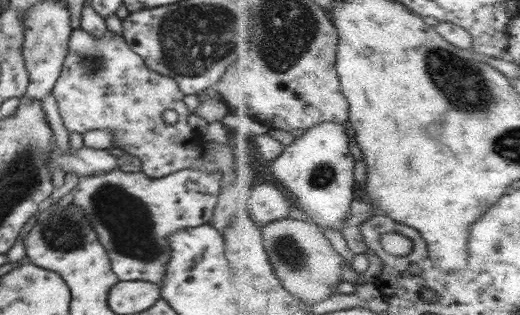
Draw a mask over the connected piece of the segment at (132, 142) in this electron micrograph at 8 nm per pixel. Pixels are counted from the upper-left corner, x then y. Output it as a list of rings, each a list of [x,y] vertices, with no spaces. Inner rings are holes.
[[[82,28],[72,30],[62,71],[54,83],[51,93],[58,103],[58,110],[68,132],[83,135],[86,131],[108,131],[112,135],[114,147],[121,148],[126,154],[141,159],[141,172],[146,173],[148,178],[167,177],[182,169],[207,170],[212,174],[220,172],[229,177],[225,170],[227,162],[220,161],[214,156],[184,157],[182,155],[180,157],[178,155],[182,151],[176,151],[176,149],[186,147],[188,141],[184,141],[184,139],[192,139],[192,135],[194,135],[192,127],[187,123],[187,116],[191,115],[191,111],[184,103],[185,95],[174,79],[148,69],[144,59],[130,49],[121,34],[107,30],[102,37],[92,37]],[[168,110],[178,112],[180,117],[177,123],[164,121],[164,112]]]

